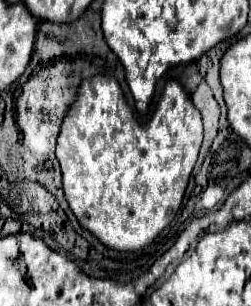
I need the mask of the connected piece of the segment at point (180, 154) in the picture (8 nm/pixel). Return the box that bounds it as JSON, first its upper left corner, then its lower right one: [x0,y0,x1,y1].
[57,75,203,251]

